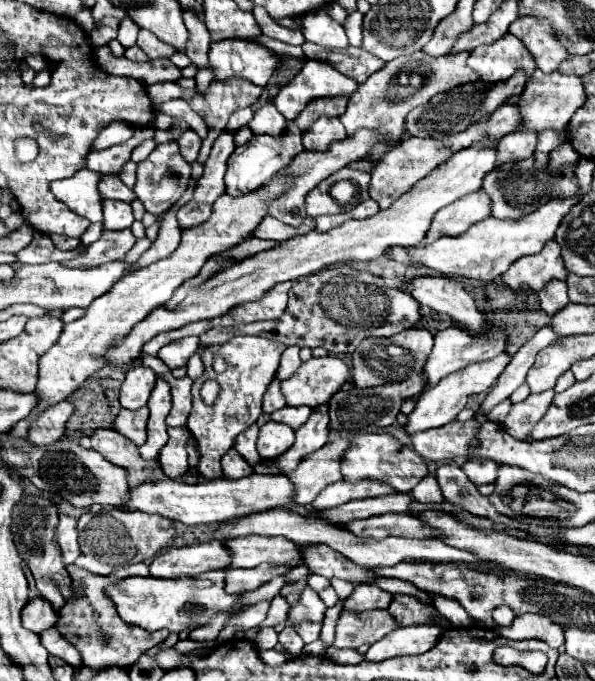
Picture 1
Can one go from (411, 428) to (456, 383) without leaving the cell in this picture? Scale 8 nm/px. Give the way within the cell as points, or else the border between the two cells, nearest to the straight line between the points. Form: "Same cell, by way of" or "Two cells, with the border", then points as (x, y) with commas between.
Same cell, by way of (417, 416)

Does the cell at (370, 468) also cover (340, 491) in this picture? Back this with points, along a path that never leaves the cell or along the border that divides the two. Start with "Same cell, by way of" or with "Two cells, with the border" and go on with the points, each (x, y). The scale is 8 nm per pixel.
Two cells, with the border (344, 479), (347, 482), (379, 481), (384, 483), (384, 485), (388, 485), (388, 487), (392, 487), (392, 489), (394, 489), (396, 493)

